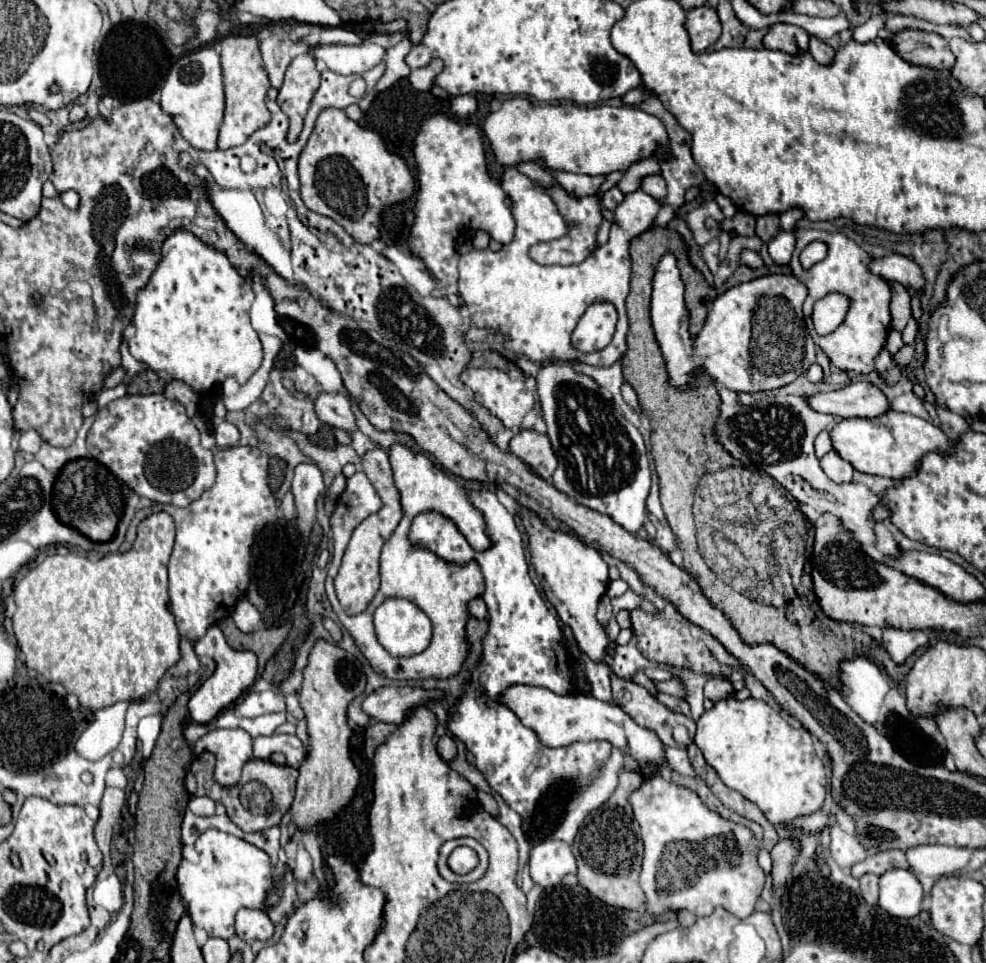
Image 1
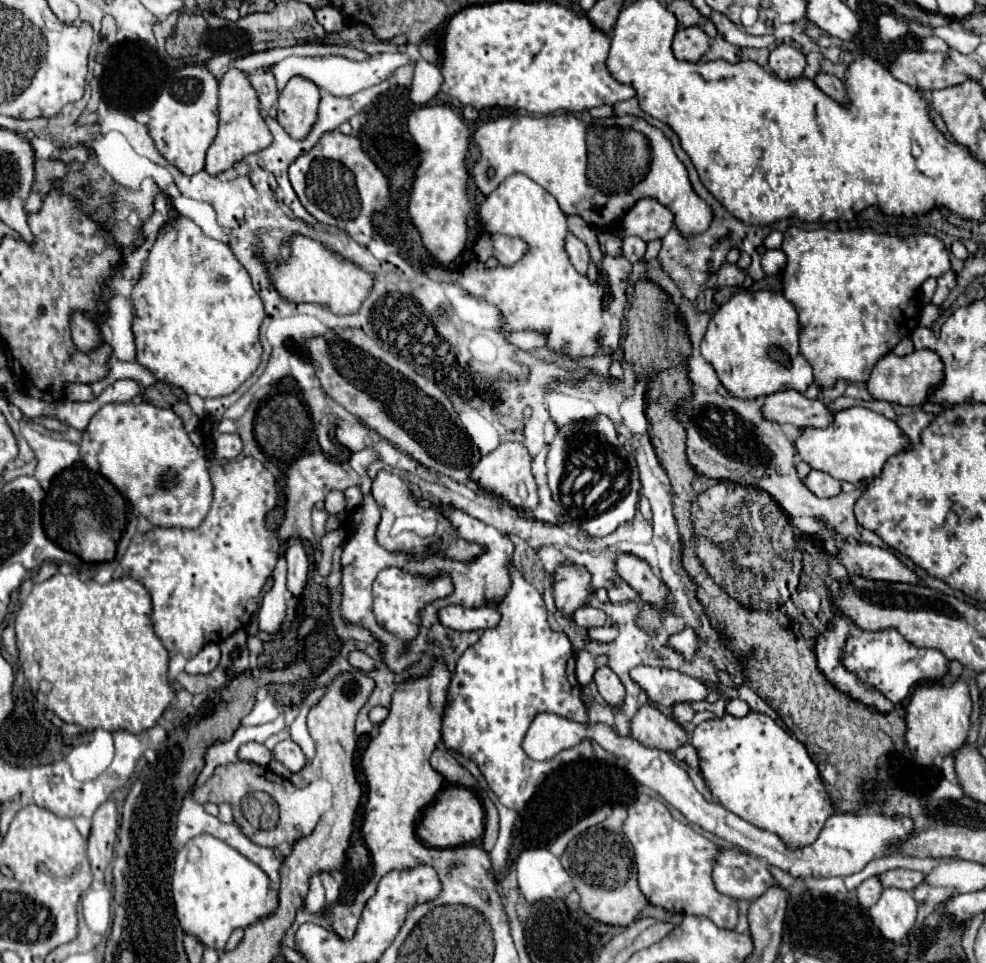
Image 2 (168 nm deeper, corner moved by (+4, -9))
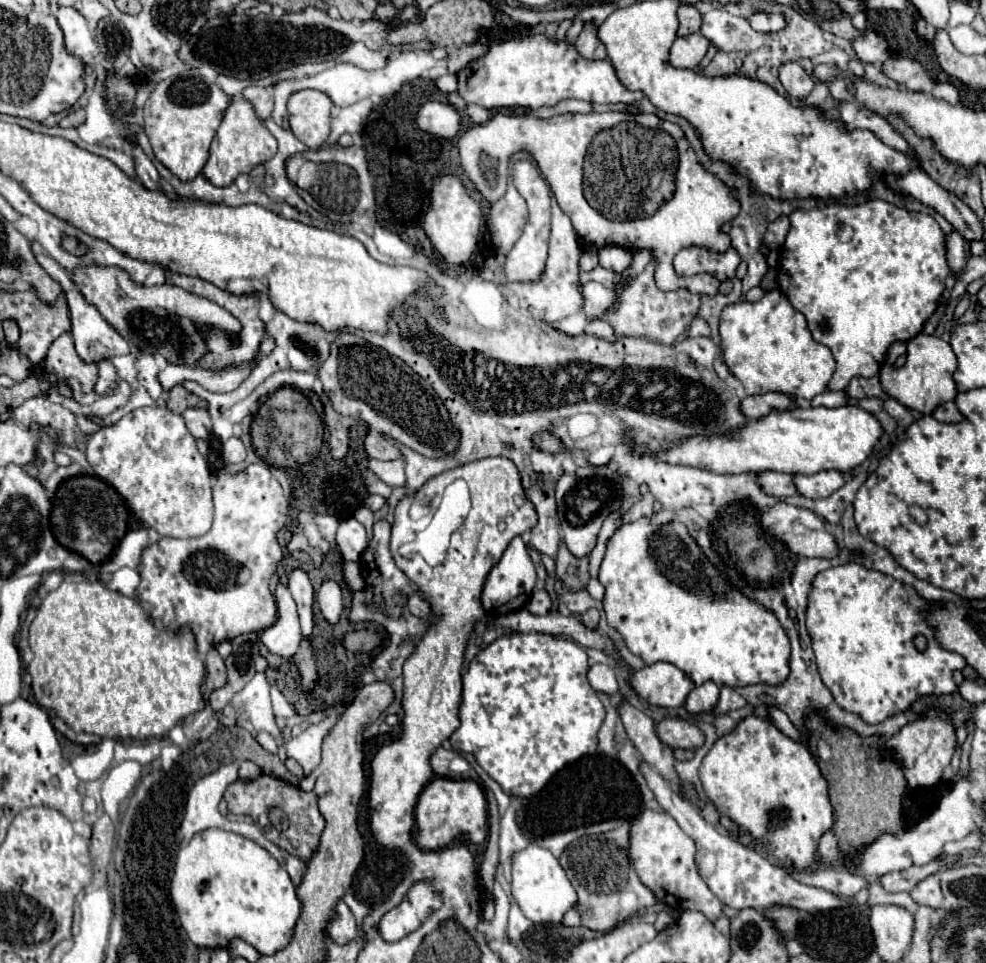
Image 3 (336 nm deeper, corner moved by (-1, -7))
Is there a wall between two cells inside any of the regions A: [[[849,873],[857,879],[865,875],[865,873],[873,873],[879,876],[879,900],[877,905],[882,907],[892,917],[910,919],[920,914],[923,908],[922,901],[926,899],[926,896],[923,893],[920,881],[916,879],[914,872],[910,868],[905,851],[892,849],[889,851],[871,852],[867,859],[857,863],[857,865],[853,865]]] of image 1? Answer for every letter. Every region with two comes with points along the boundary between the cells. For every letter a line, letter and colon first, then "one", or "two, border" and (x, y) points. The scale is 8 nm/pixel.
A: two, border (910, 870), (908, 868), (894, 868), (886, 870), (879, 876)

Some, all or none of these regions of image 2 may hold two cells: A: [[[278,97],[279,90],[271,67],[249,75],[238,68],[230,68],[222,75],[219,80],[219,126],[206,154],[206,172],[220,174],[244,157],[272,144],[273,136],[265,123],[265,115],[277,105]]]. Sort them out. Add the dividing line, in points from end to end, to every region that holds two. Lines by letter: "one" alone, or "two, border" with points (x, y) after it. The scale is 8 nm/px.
A: two, border (249, 75), (249, 83), (257, 93), (260, 111), (264, 115)

